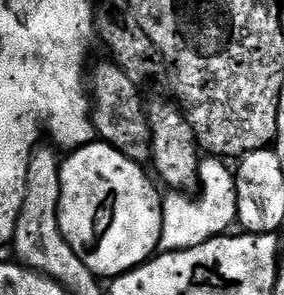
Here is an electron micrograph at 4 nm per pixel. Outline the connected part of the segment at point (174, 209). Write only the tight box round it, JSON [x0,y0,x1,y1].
[160,158,238,252]

